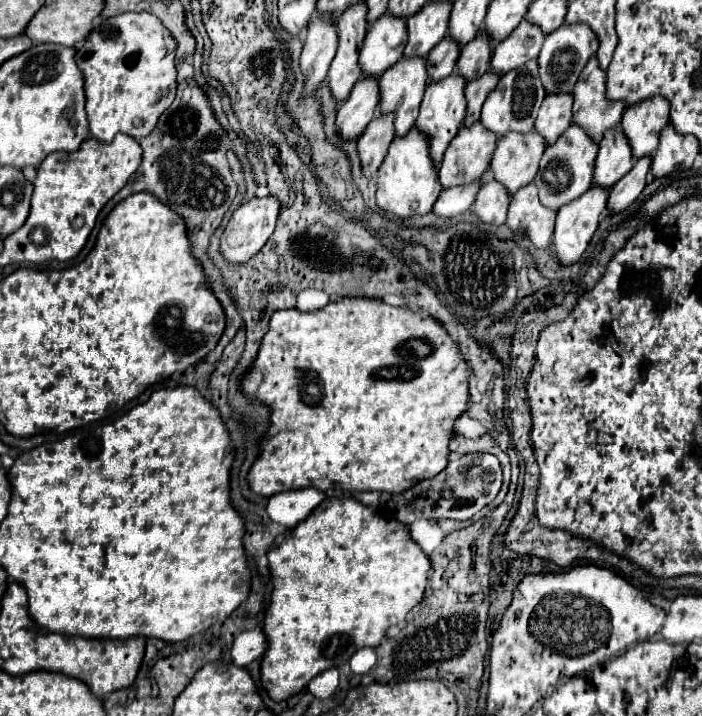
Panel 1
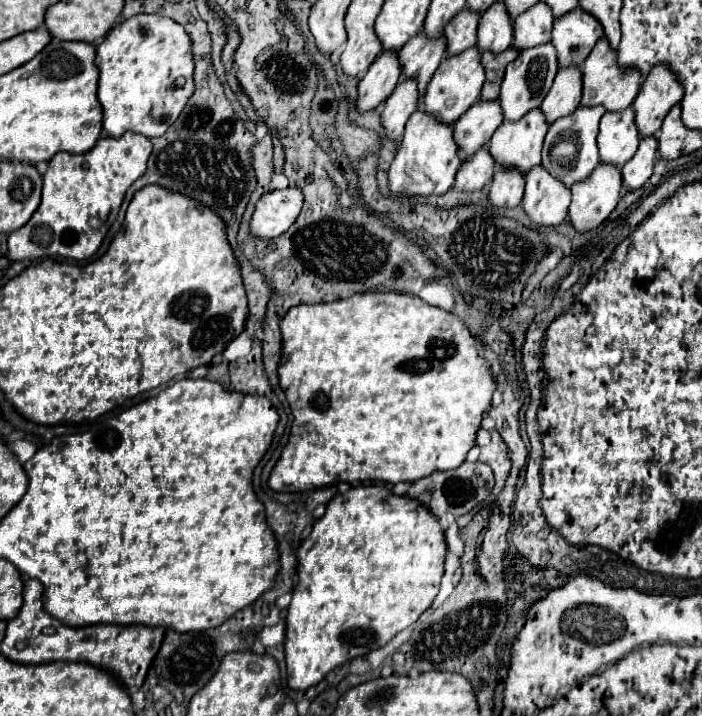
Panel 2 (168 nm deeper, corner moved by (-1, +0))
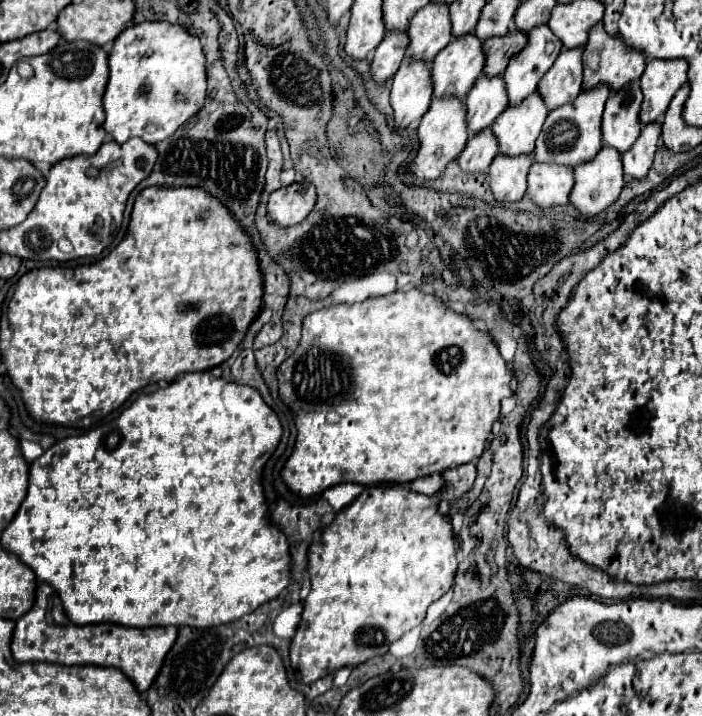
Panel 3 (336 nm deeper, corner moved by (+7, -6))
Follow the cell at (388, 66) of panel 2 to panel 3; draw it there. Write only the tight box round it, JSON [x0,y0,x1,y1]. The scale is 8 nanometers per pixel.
[372,31,408,81]

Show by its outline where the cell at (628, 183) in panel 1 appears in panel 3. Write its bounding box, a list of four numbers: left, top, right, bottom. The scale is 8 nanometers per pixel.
[622,123,662,179]

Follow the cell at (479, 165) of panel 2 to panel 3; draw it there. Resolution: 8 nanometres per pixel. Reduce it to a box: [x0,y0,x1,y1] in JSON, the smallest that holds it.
[458,127,498,173]

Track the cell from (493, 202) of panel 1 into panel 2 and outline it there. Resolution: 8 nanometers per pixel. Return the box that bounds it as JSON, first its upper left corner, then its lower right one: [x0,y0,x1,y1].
[488,169,524,209]

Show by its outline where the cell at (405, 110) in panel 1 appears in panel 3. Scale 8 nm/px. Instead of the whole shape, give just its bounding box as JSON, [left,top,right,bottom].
[408,3,452,61]

